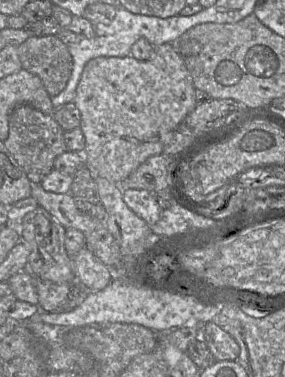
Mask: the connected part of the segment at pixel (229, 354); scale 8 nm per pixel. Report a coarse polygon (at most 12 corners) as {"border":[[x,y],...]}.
{"border":[[214,322],[201,339],[216,361],[236,361],[240,347]]}

